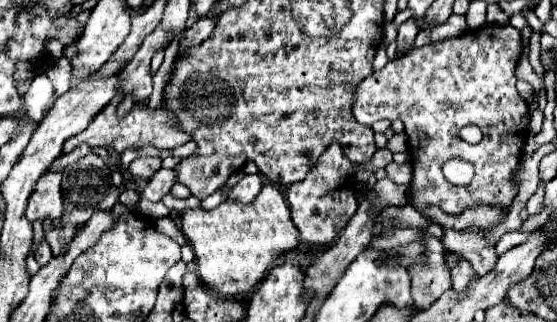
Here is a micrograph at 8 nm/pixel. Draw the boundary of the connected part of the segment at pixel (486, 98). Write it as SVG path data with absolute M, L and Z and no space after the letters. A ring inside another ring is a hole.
M486 25L486 27L480 27L476 31L468 31L460 37L450 37L450 39L444 39L444 41L438 41L438 43L430 43L430 45L424 45L424 47L418 47L418 49L412 49L412 53L400 57L400 59L394 59L394 61L388 61L384 69L380 71L374 71L370 77L366 77L354 91L354 103L352 103L352 113L354 113L354 119L358 123L366 123L366 125L372 125L374 121L378 119L400 119L406 127L406 137L408 137L408 145L410 145L410 161L412 163L412 183L410 183L410 205L420 213L428 211L430 207L440 207L444 213L460 213L472 205L510 205L512 199L516 197L516 189L512 187L512 179L514 179L514 173L520 165L520 157L522 157L522 145L526 141L526 133L528 133L528 123L530 123L530 111L528 111L528 105L526 101L520 97L516 88L516 71L517 63L520 59L520 53L522 53L522 39L520 39L520 31L512 25ZM464 125L478 125L482 131L484 131L484 139L474 145L474 147L460 147L458 145L458 131L464 127ZM448 157L462 157L462 159L468 159L474 163L476 167L476 173L474 173L474 179L464 185L464 187L454 187L452 183L448 183L442 175L442 163L448 159Z

